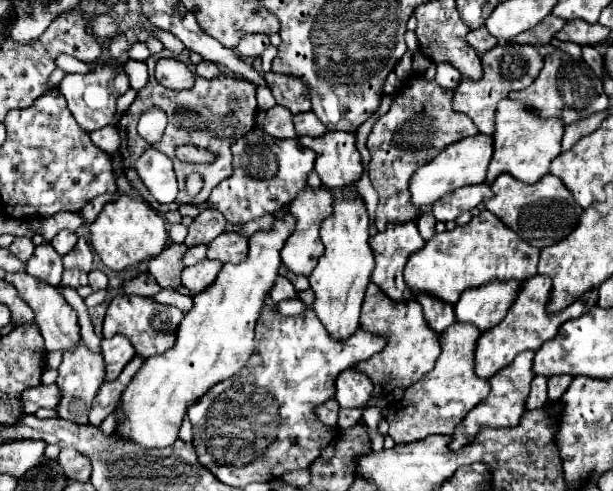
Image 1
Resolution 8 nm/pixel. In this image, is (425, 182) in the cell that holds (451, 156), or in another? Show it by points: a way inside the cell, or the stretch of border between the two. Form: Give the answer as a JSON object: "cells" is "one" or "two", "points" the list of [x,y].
{"cells":"one","points":[[441,172]]}

